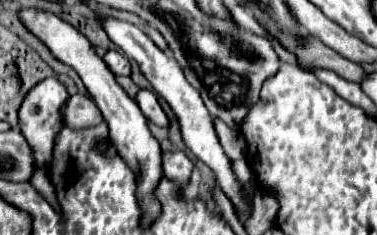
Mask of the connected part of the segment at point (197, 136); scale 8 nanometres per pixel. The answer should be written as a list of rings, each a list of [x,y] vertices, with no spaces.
[[[106,18],[106,20],[102,20],[102,26],[104,26],[106,34],[110,36],[110,40],[112,40],[114,44],[118,44],[118,46],[124,50],[124,54],[126,54],[128,58],[134,58],[134,60],[140,64],[142,74],[148,78],[148,82],[154,86],[154,90],[156,90],[156,92],[170,104],[170,108],[174,110],[174,114],[176,114],[176,118],[178,118],[178,122],[180,122],[180,132],[182,132],[184,144],[194,152],[194,156],[198,156],[202,162],[206,162],[206,164],[214,170],[216,182],[220,184],[220,188],[224,190],[224,194],[236,204],[238,214],[240,214],[242,218],[246,218],[246,216],[250,214],[250,206],[248,206],[248,204],[242,200],[242,196],[240,196],[240,186],[238,186],[238,182],[236,182],[236,178],[234,178],[234,174],[232,174],[232,170],[230,170],[230,160],[228,160],[228,156],[224,154],[224,150],[222,150],[222,146],[220,146],[220,142],[218,142],[218,136],[216,136],[216,132],[214,132],[212,116],[210,116],[210,112],[206,110],[204,102],[200,100],[200,94],[188,84],[188,80],[186,80],[182,68],[176,64],[176,60],[172,60],[170,56],[166,56],[140,28],[128,24],[128,22],[116,20],[116,18]]]

